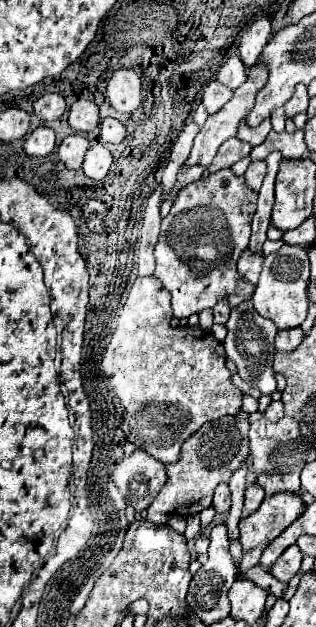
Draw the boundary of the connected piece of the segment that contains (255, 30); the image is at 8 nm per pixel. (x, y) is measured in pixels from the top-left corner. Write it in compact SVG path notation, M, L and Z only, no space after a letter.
M261 17L257 19L241 37L241 45L239 45L239 55L243 59L243 63L247 67L255 65L261 57L261 51L265 47L265 43L269 43L271 39L271 21L269 17Z

